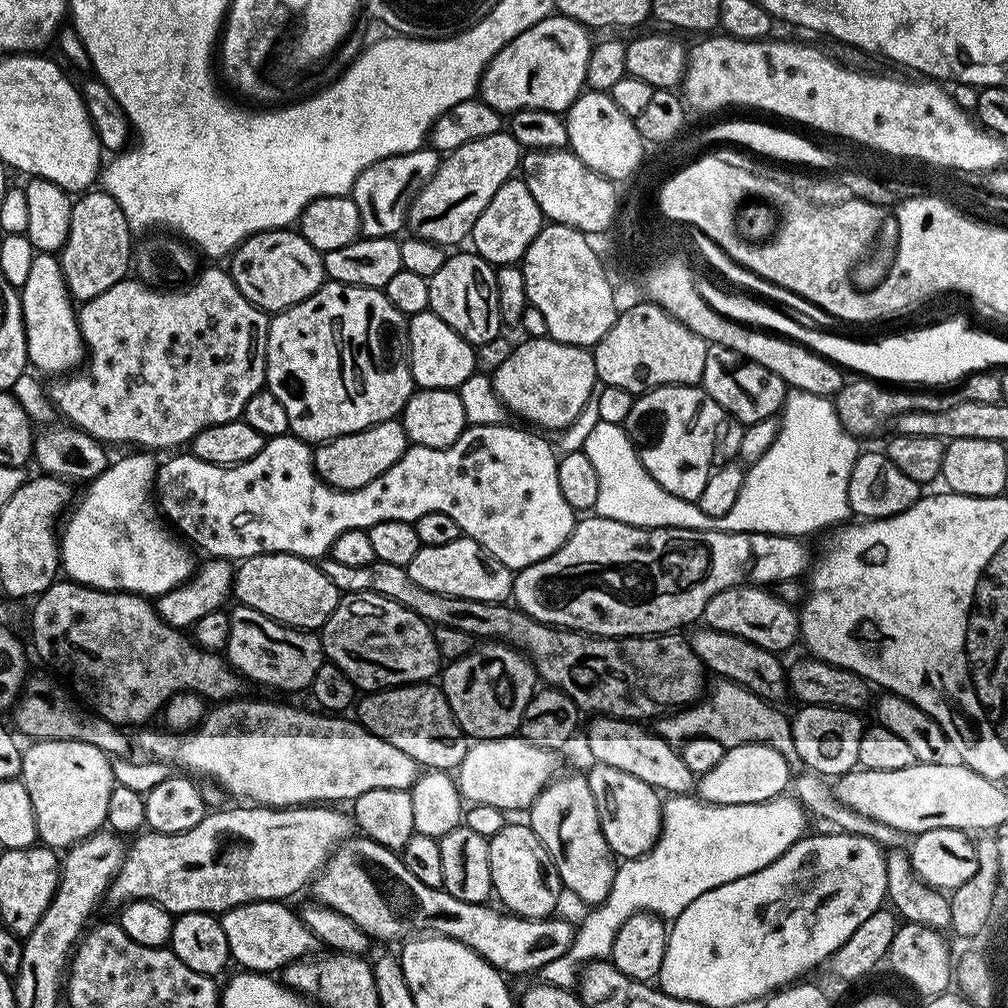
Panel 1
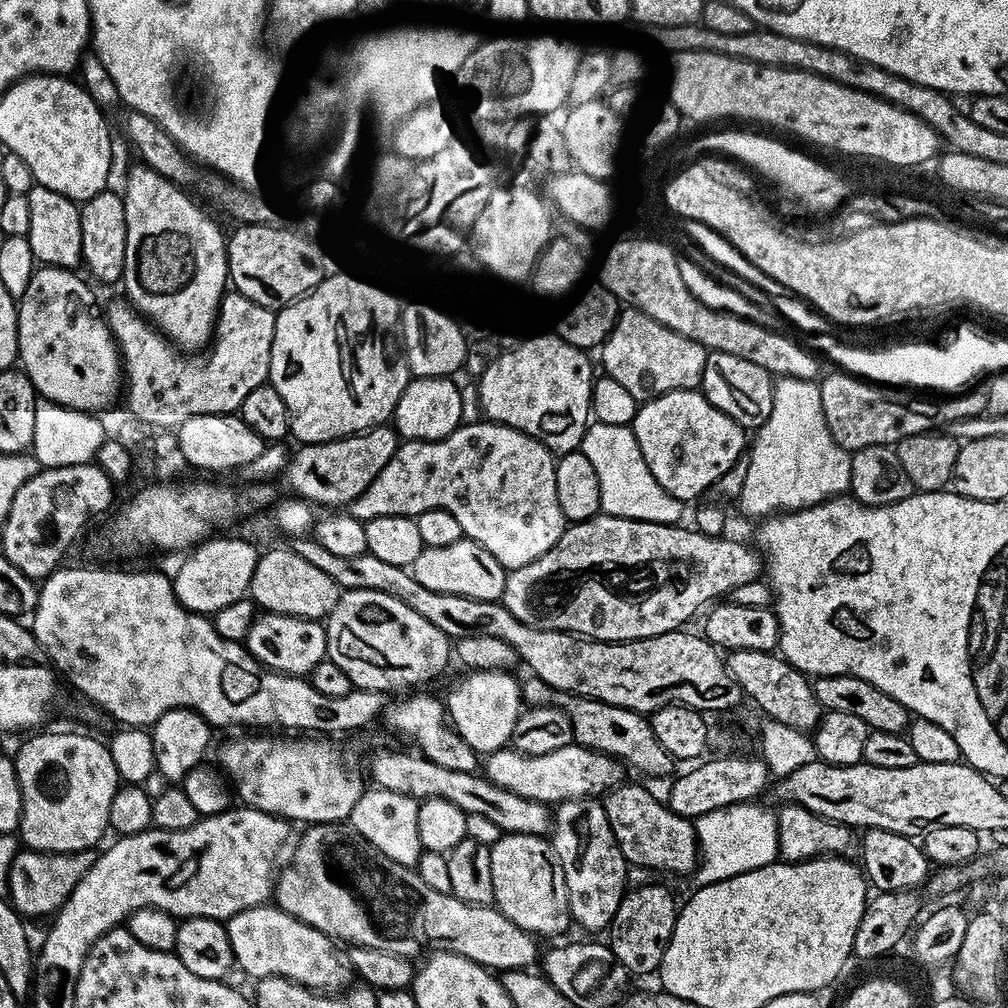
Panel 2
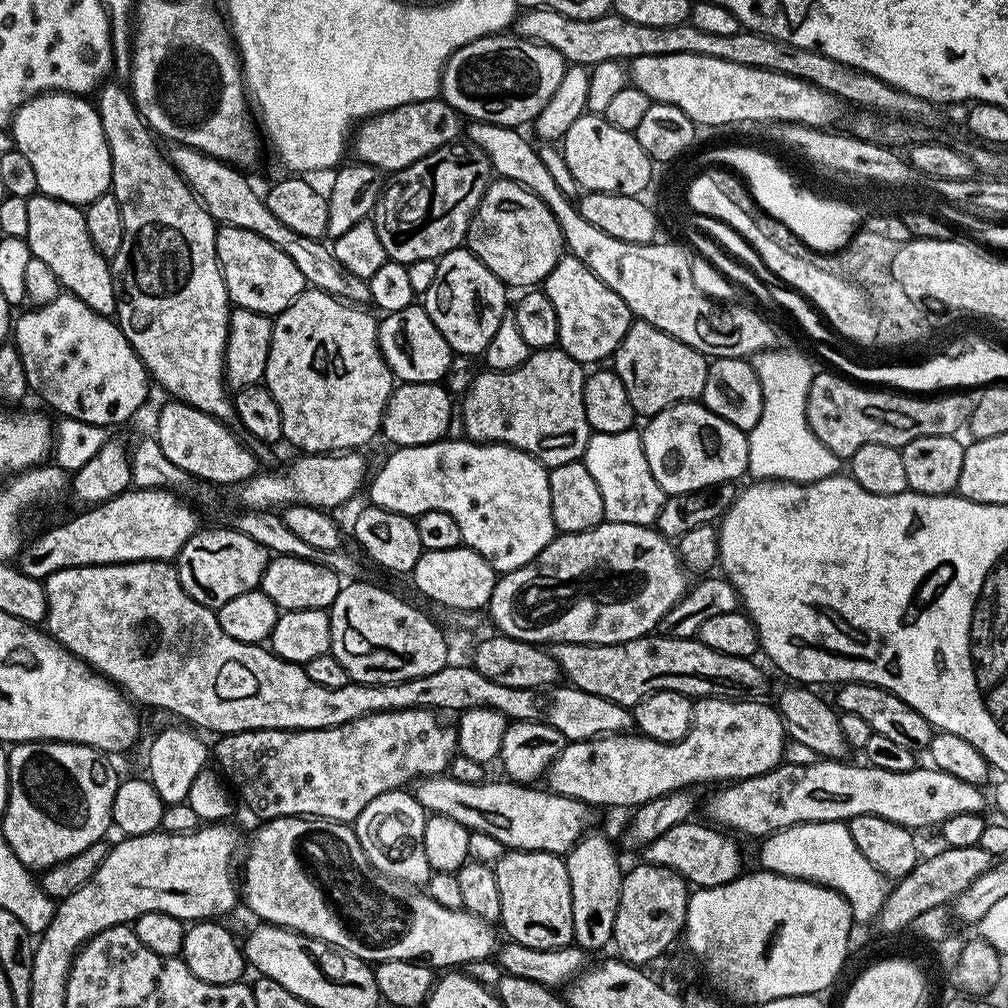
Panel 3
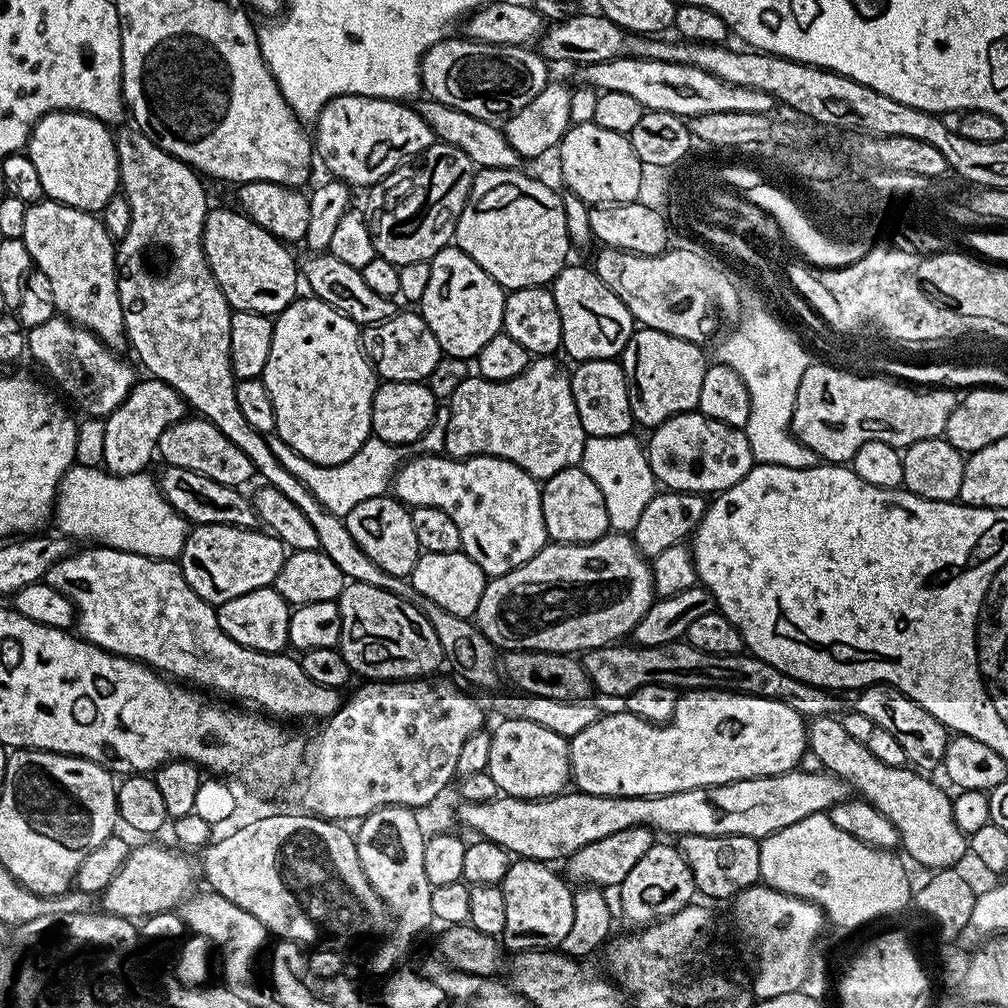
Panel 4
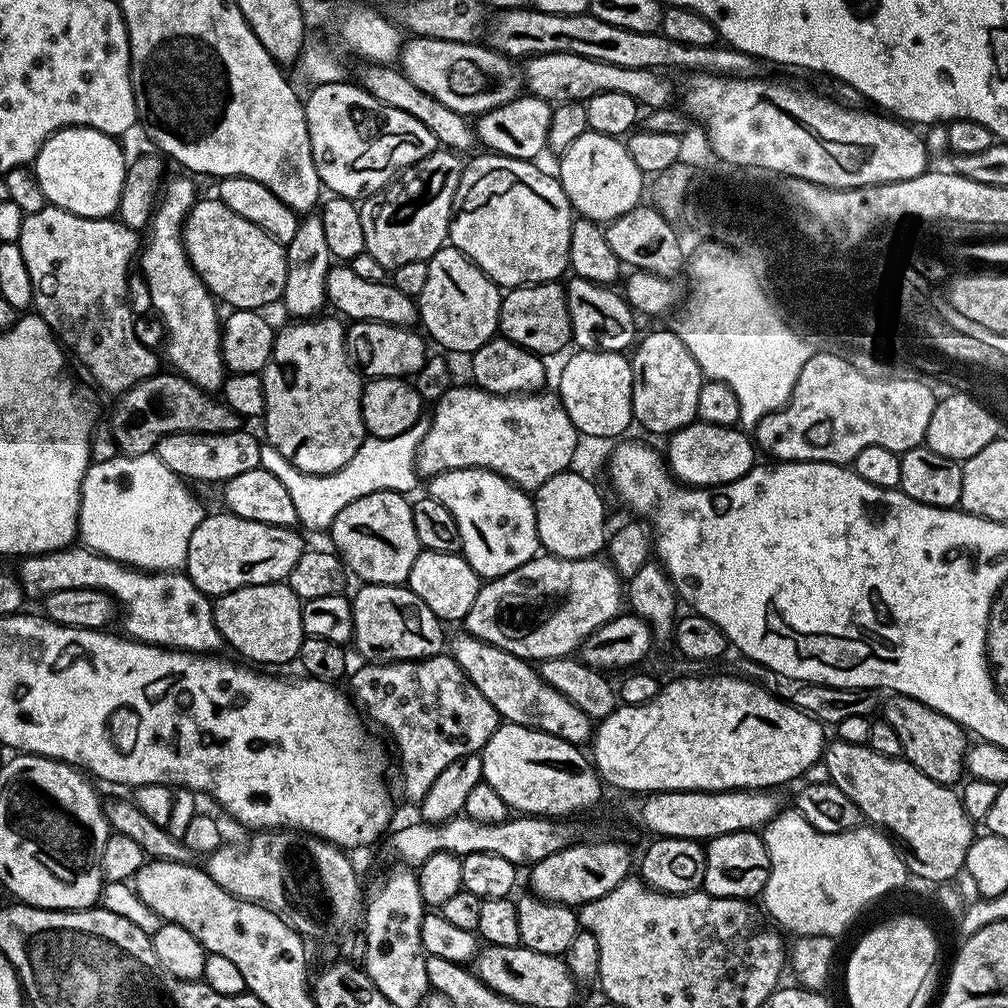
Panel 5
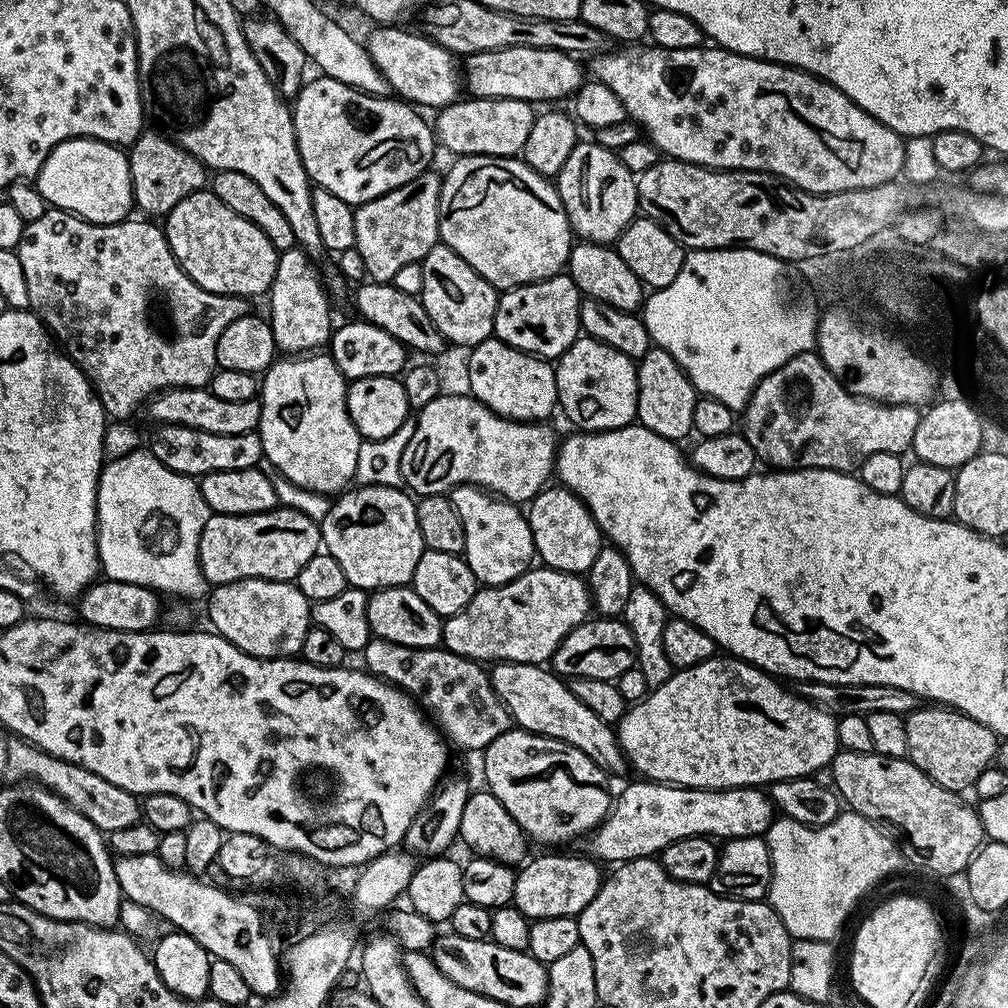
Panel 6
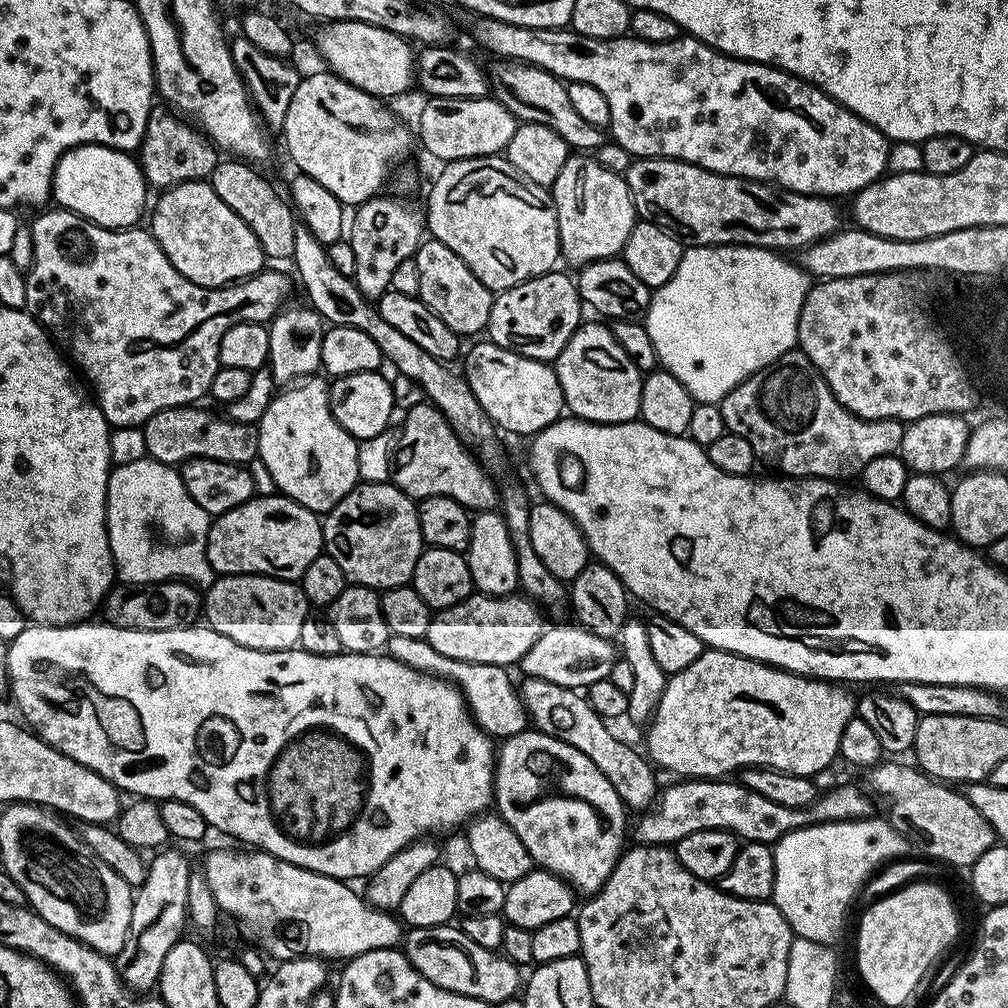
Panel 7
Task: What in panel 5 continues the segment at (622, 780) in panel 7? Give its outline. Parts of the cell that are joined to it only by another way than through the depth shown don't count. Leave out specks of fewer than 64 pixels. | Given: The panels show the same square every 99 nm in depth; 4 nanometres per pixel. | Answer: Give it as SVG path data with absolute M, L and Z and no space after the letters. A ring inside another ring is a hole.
M457 632L453 640L451 637L447 641L447 651L454 658L454 662L462 666L466 678L470 678L470 682L474 682L478 690L482 690L486 702L490 702L490 706L498 710L501 721L542 730L577 746L587 745L591 741L593 721L589 720L586 714L582 714L582 710L578 710L578 706L574 706L570 698L562 698L562 694L546 686L539 671L529 661L498 646L482 642L469 632Z

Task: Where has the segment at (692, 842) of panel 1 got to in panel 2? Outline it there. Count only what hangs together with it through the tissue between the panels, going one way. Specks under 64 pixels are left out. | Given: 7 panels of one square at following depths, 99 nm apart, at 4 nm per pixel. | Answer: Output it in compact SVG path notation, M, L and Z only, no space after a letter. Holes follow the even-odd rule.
M760 802L731 804L722 810L710 810L710 814L695 817L699 860L694 873L697 885L713 884L750 870L758 870L767 864L777 863L778 846L777 813L763 808Z

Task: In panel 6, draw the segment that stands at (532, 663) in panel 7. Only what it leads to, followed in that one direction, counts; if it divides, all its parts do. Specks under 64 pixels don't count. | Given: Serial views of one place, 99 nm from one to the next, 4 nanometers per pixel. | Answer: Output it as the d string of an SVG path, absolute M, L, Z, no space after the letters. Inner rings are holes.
M598 616L585 620L563 639L551 658L550 666L556 675L566 680L588 677L615 681L626 670L635 667L635 663L634 636L623 619Z

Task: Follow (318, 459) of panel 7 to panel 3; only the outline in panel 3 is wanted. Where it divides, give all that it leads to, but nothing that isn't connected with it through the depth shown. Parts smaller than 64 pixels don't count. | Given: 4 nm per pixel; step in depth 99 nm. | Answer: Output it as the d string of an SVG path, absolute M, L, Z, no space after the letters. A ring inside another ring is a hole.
M309 287L293 304L286 310L282 310L279 316L272 321L272 341L270 342L270 354L266 362L263 383L274 394L274 402L278 402L278 410L282 414L283 439L289 440L294 447L300 448L301 453L311 454L314 452L343 452L345 450L360 450L371 442L381 431L384 422L384 411L388 405L388 399L392 396L394 377L384 361L380 352L378 342L378 320L368 313L369 309L364 306L357 306L351 302L345 302L337 297L326 294L322 290Z

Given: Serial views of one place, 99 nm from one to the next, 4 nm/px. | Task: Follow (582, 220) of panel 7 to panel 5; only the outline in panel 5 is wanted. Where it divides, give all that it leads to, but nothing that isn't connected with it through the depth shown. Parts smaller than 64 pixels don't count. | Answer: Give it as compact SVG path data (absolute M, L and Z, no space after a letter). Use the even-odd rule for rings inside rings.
M589 130L570 146L570 150L562 153L559 160L558 179L577 217L607 222L641 203L646 176L634 166L634 158L630 158L623 139Z

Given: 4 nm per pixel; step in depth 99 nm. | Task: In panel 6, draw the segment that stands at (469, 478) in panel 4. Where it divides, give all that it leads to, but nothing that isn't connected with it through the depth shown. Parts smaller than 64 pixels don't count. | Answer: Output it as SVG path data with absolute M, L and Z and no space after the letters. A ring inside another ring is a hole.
M473 484L453 488L450 499L466 530L466 546L462 555L481 585L499 586L528 571L536 556L536 547L527 515L517 505L485 492L483 488L475 488Z

